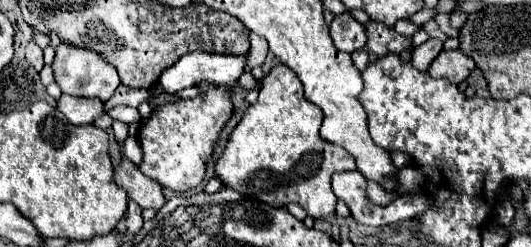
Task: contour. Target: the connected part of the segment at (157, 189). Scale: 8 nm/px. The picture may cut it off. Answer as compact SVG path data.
M127 157L121 161L121 165L115 169L115 183L123 187L131 201L141 205L143 209L155 209L159 211L165 205L165 197L161 191L161 185L151 181L149 177L143 177L139 167L129 161Z

